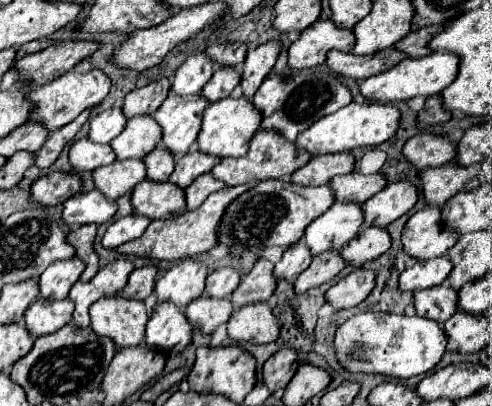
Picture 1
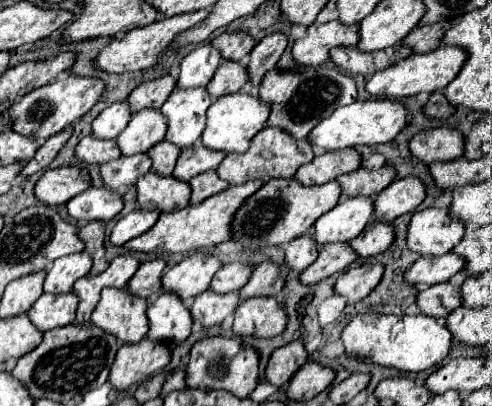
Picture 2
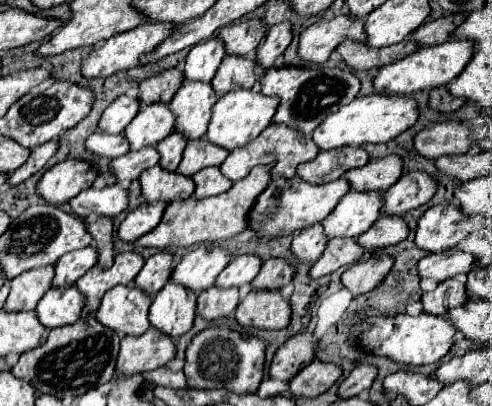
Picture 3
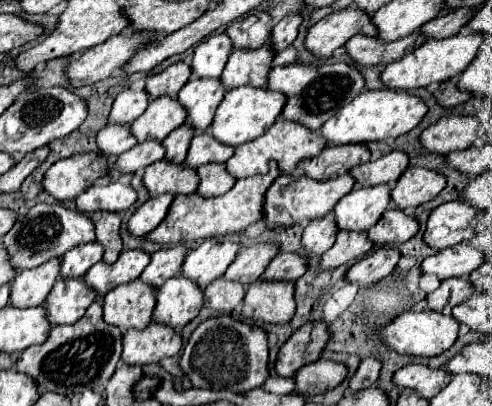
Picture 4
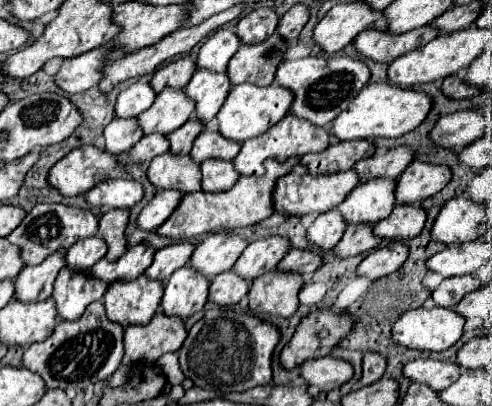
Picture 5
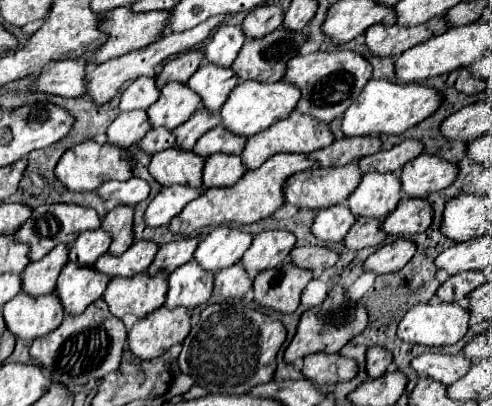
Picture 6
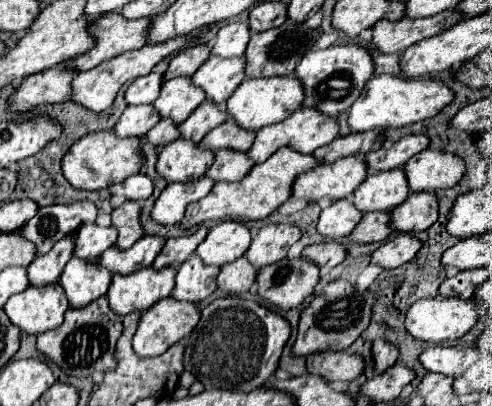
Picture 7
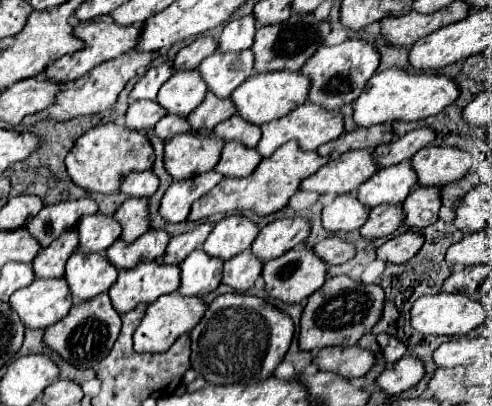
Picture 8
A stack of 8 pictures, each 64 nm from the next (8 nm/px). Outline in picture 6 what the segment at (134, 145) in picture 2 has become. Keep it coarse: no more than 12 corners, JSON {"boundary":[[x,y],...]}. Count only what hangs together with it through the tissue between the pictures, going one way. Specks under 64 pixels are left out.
{"boundary":[[170,82],[146,110],[152,128],[174,130],[200,108],[200,96]]}

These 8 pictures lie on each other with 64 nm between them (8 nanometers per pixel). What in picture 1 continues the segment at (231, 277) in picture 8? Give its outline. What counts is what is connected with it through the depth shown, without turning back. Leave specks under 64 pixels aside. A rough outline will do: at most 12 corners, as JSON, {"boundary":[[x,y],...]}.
{"boundary":[[200,296],[186,306],[188,322],[208,336],[232,314],[230,298]]}

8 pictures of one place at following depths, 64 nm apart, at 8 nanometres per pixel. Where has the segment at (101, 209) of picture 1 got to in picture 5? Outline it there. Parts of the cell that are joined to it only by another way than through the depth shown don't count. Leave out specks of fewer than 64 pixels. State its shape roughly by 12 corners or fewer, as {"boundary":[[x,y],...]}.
{"boundary":[[106,180],[86,192],[90,208],[132,208],[142,200],[134,180]]}

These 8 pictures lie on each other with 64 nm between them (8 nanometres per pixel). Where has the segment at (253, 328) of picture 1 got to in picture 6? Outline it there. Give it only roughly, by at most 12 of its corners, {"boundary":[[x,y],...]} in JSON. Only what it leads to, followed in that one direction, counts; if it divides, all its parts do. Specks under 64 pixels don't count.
{"boundary":[[290,262],[258,272],[254,302],[282,314],[298,308],[310,270]]}

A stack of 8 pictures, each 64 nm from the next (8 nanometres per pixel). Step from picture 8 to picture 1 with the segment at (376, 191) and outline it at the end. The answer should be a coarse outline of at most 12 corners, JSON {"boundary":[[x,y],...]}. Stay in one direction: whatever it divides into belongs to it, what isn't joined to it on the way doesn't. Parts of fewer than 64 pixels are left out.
{"boundary":[[334,202],[304,234],[316,256],[360,230],[360,204]]}

